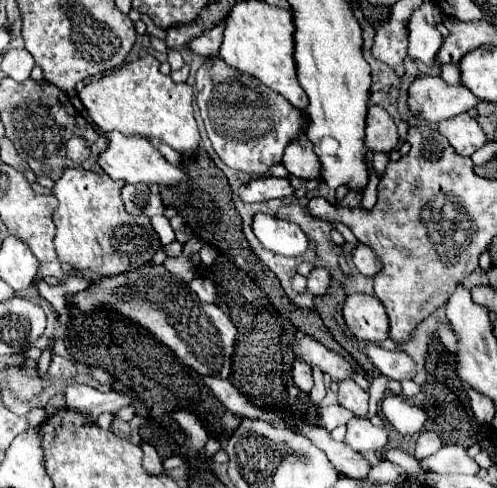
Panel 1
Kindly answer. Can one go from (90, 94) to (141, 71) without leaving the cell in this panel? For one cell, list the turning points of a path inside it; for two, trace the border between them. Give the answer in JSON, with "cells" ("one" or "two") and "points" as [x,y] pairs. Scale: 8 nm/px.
{"cells":"one","points":[[119,88]]}

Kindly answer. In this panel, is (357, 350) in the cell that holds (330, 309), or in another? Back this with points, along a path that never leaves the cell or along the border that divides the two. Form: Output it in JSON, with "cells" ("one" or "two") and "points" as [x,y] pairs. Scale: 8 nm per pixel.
{"cells":"one","points":[[333,325]]}

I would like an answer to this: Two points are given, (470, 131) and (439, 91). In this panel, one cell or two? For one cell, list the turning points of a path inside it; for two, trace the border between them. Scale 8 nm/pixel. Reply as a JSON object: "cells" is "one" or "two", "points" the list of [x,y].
{"cells":"two","points":[[436,127],[441,121],[444,121],[445,119],[450,119],[456,117],[457,115],[461,115],[461,113],[468,112]]}

